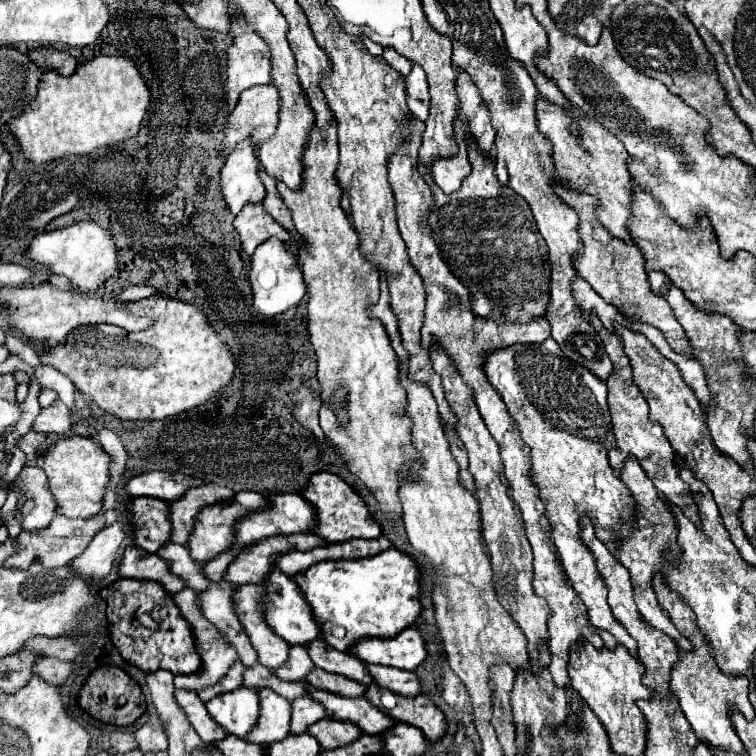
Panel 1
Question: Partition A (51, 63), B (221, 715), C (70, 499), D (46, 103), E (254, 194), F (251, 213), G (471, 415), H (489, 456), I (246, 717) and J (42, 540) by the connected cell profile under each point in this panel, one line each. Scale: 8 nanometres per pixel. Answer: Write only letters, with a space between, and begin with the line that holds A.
A
B I
C
D
E
F
G H
J

